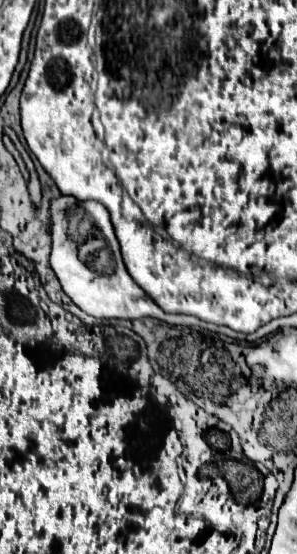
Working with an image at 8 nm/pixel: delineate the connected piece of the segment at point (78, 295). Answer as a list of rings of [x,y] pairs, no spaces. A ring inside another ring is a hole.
[[[61,196],[57,200],[51,202],[51,240],[53,240],[53,250],[51,250],[51,268],[55,272],[55,276],[61,282],[61,288],[65,294],[69,294],[69,298],[87,314],[95,316],[95,318],[119,318],[119,320],[137,320],[137,318],[157,318],[161,322],[167,322],[171,326],[199,326],[211,332],[219,332],[225,336],[231,336],[235,340],[247,340],[247,342],[255,342],[263,336],[267,336],[269,332],[273,332],[273,326],[265,324],[261,326],[257,332],[253,334],[239,334],[229,330],[227,326],[217,326],[217,324],[209,324],[203,322],[195,316],[185,316],[185,314],[167,314],[163,312],[129,276],[129,272],[125,270],[125,264],[121,260],[121,252],[119,252],[119,242],[113,234],[113,226],[107,220],[109,216],[99,216],[99,214],[107,214],[107,210],[99,204],[99,202],[79,202],[71,196]],[[69,222],[75,222],[75,226],[79,224],[79,228],[67,228]],[[83,230],[91,232],[91,254],[79,256],[79,242],[87,242],[87,238],[83,240]]]

